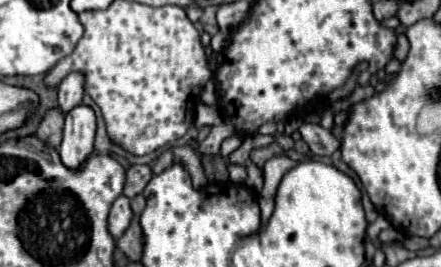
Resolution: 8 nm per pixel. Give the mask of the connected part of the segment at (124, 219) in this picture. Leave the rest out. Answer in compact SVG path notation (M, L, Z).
M119 195L111 207L109 219L107 219L107 227L113 239L119 239L125 229L129 227L131 221L131 207L129 207L129 199L125 195Z

